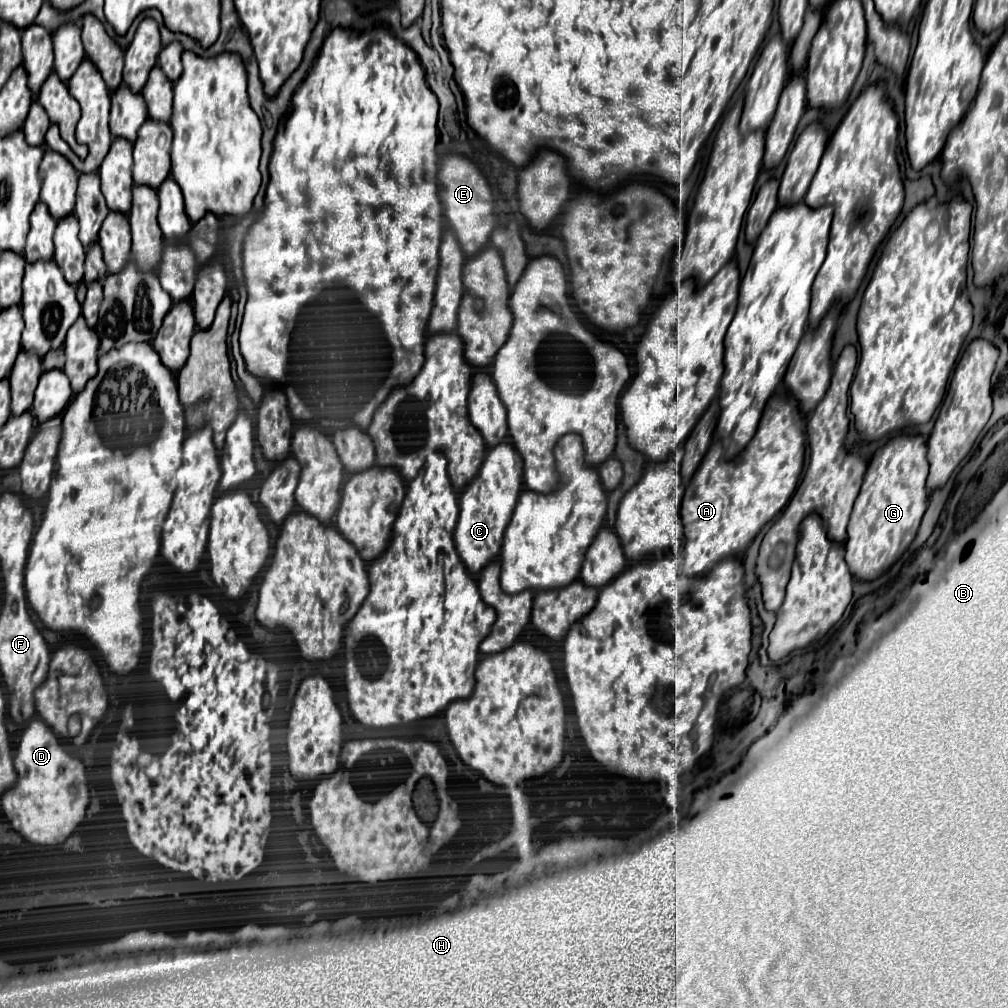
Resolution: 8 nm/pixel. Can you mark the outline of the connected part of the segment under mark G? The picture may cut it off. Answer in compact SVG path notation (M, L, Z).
M901 434L873 454L847 526L845 560L855 578L875 580L881 576L915 538L929 496L925 486L929 472L925 444L921 434Z

